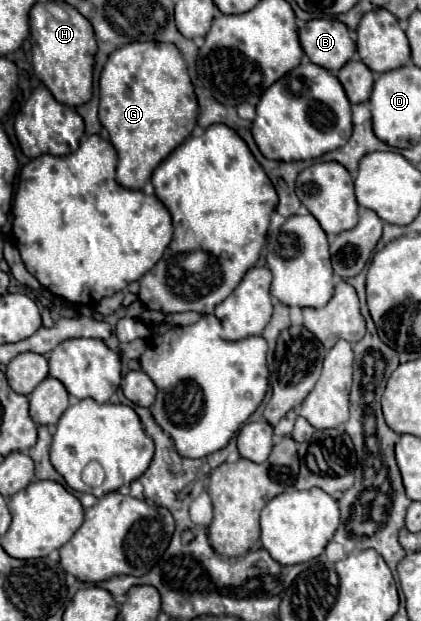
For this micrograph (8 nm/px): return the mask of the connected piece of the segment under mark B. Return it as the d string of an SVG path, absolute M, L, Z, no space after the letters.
M310 19L298 37L308 59L328 71L338 71L356 51L348 27L336 19Z

